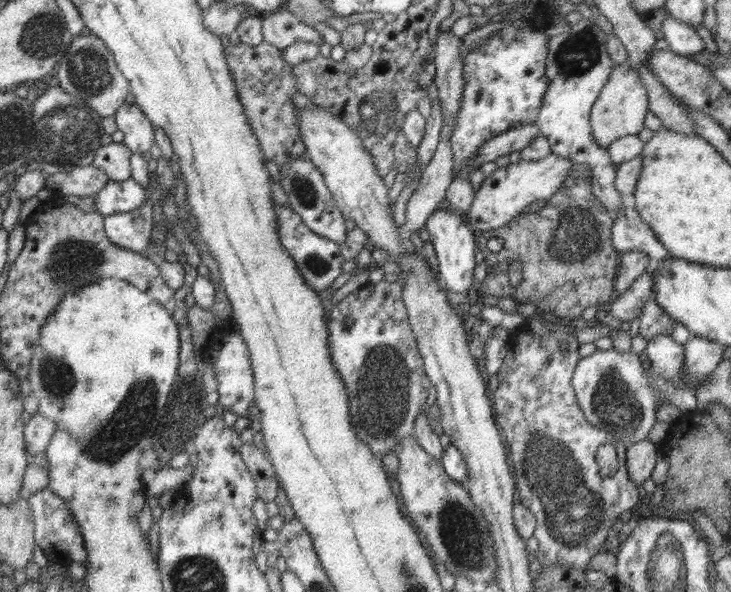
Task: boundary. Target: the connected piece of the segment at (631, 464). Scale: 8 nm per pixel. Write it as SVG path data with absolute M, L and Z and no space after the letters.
M648 439L626 447L627 472L631 480L640 485L652 476L658 458L655 445Z

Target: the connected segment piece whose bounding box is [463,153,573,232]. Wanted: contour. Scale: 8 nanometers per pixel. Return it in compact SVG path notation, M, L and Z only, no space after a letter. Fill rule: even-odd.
M550 153L542 160L521 159L507 166L498 167L483 180L479 190L474 193L470 210L463 214L467 225L473 230L483 232L503 228L508 222L515 220L525 206L536 200L548 200L558 189L561 189L572 165L571 160Z

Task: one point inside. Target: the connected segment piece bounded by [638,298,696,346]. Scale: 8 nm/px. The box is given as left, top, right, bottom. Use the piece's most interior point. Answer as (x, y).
(653, 320)

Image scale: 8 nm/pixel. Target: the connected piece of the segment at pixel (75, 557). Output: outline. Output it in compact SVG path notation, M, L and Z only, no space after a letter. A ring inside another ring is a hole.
M48 488L32 494L27 500L32 507L35 544L42 548L48 562L68 565L73 561L87 567L88 552L85 551L81 530L73 519L66 501L54 495Z

